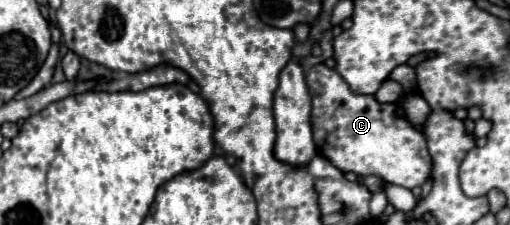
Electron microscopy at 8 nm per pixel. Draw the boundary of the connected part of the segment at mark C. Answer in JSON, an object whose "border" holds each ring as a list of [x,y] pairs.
{"border":[[[316,65],[306,73],[306,83],[312,95],[312,131],[314,141],[322,157],[326,157],[340,171],[352,171],[356,175],[378,175],[392,185],[414,189],[424,185],[432,177],[432,157],[426,149],[426,141],[418,129],[410,125],[408,119],[396,117],[392,103],[380,105],[374,95],[354,95],[344,79],[326,65]]]}

